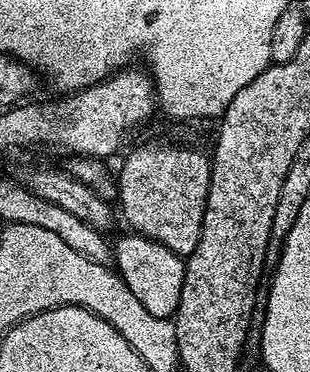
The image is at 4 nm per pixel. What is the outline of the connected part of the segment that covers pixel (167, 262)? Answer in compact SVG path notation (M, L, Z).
M126 232L126 235L113 247L113 261L117 273L121 274L124 284L132 288L132 296L152 312L152 316L173 319L180 304L180 288L184 288L185 261L179 254L172 253L159 242L144 238L141 234Z

